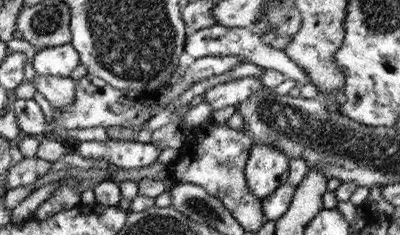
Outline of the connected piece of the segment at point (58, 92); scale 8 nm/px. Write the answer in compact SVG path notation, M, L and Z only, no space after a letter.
M55 75L33 76L32 85L53 107L69 105L75 95L76 82L69 77L57 77Z

